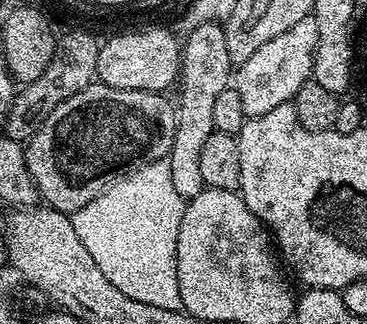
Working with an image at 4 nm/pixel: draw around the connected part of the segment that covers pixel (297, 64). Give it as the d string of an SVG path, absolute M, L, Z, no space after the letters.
M315 17L298 20L294 28L278 32L274 40L266 40L250 60L239 63L234 70L234 89L242 100L242 112L245 119L266 116L278 104L286 104L296 97L298 88L312 78L314 56L318 48L318 24Z

